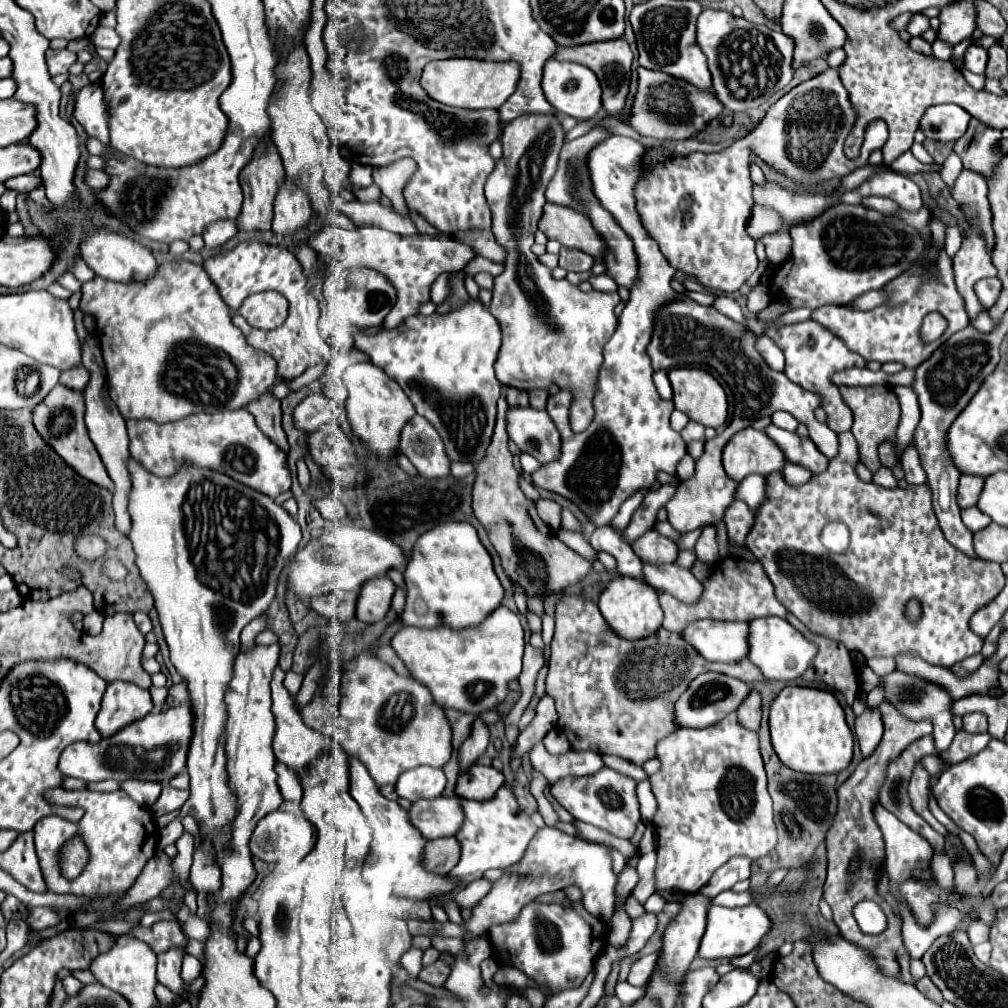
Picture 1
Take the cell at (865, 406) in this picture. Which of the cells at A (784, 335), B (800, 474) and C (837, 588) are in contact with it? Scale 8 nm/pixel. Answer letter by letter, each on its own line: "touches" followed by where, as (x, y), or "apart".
A: touches (847, 406)
B: apart
C: touches (856, 444)

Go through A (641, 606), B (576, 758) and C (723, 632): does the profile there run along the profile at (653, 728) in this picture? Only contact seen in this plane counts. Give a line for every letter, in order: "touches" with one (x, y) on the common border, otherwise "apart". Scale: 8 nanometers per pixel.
A: touches (619, 635)
B: touches (585, 750)
C: touches (693, 649)

